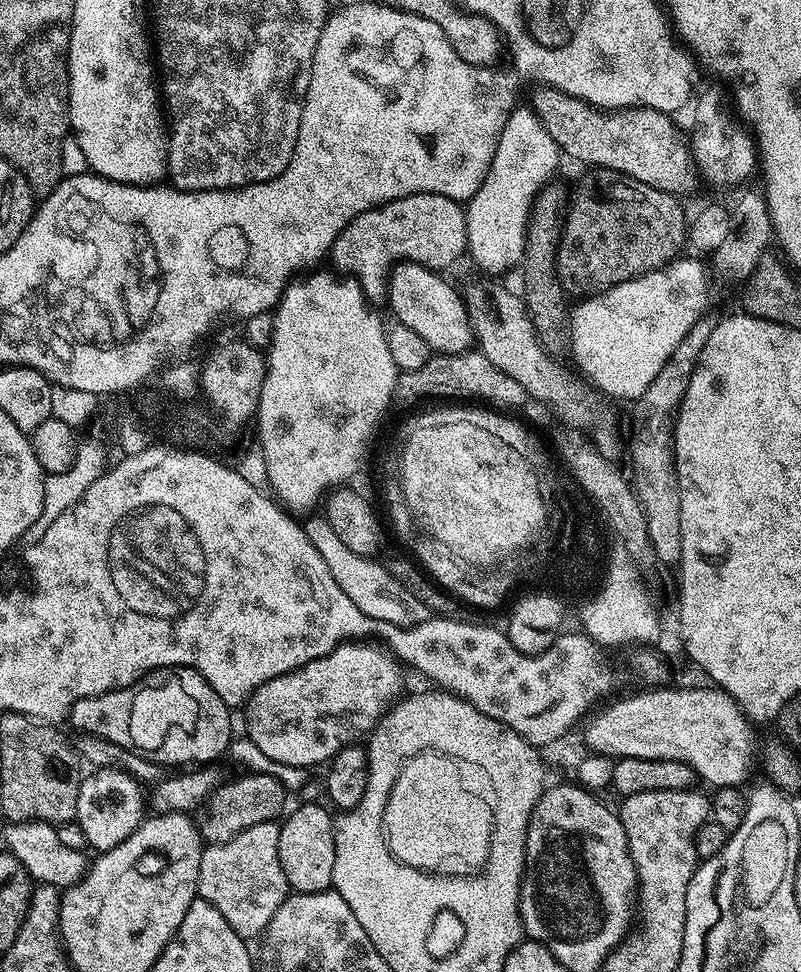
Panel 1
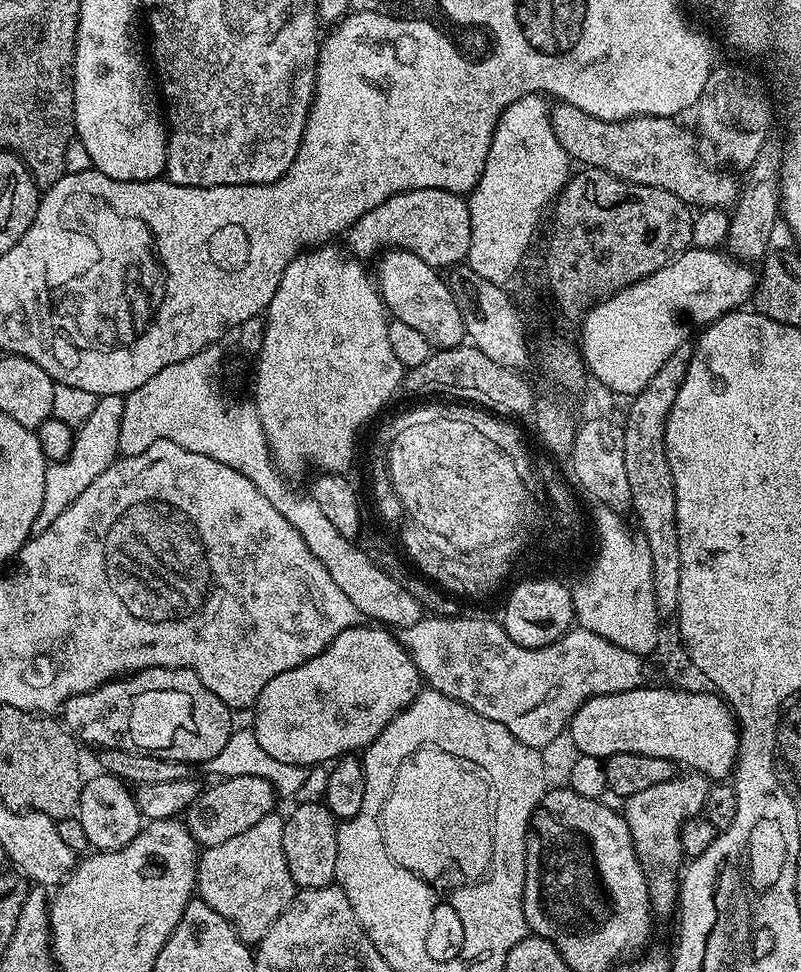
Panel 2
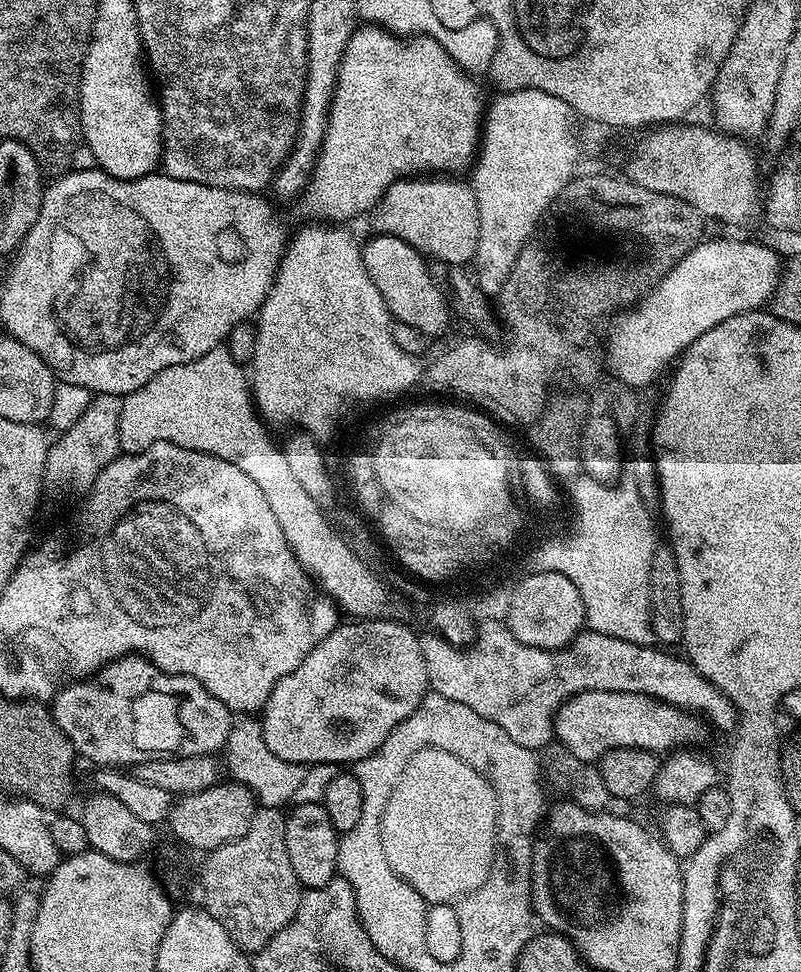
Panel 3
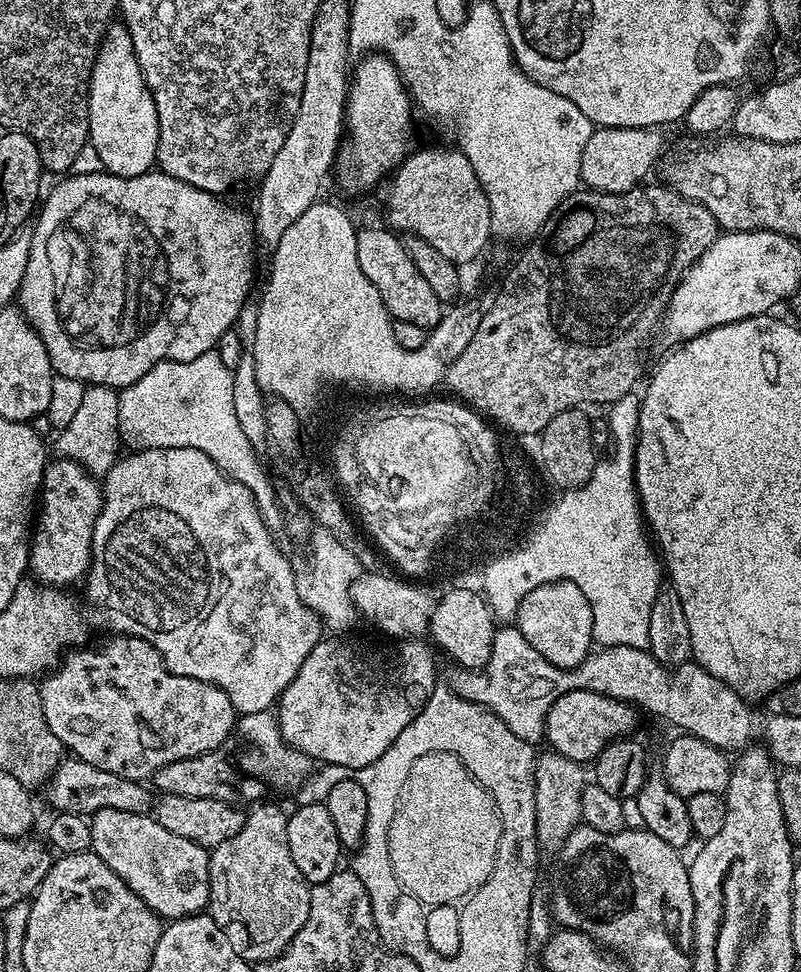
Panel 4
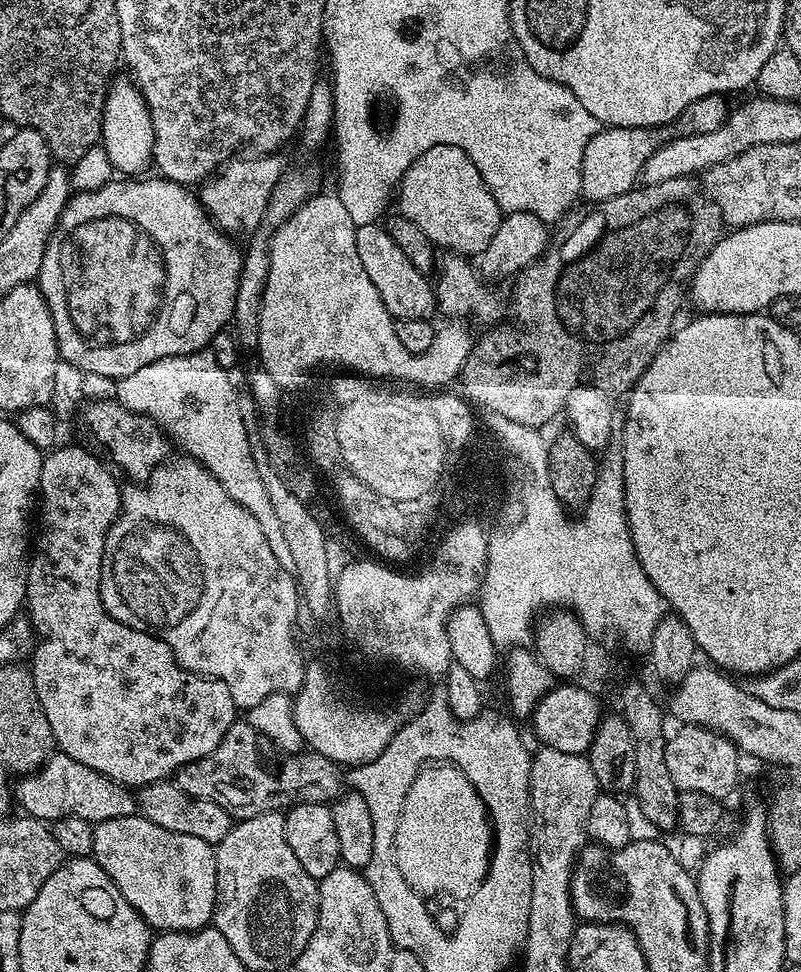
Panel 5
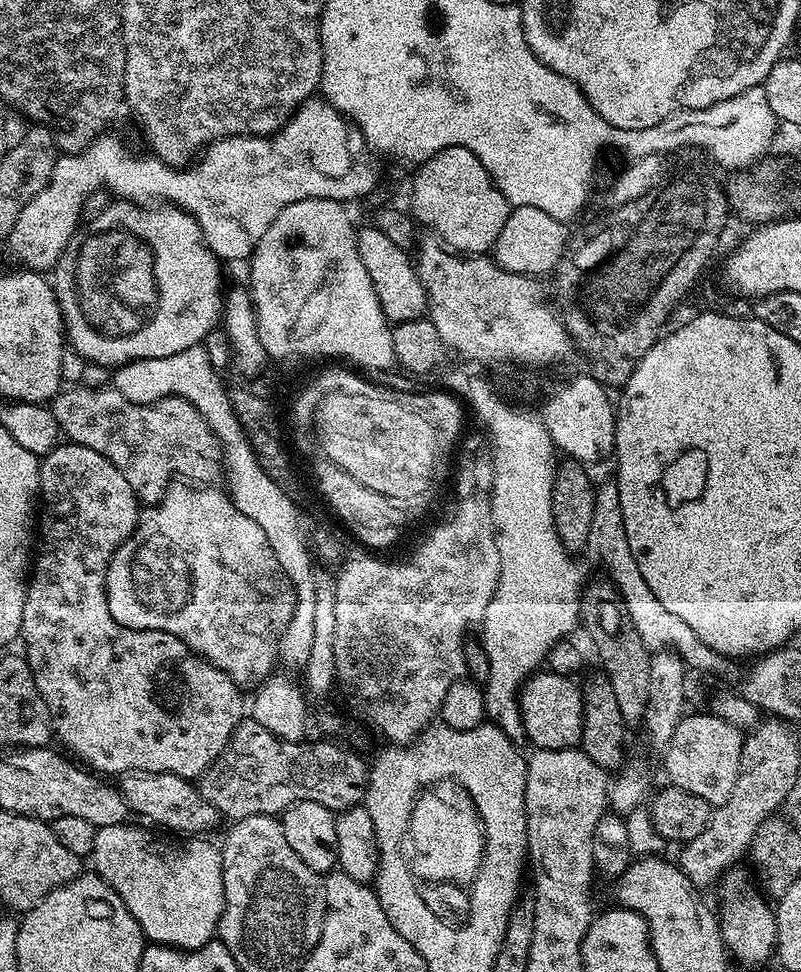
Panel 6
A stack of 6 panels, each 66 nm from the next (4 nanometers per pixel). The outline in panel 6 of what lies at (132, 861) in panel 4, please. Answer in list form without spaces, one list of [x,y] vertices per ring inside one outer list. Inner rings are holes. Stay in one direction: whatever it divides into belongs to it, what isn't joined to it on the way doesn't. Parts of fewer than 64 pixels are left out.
[[[133,822],[102,826],[96,829],[94,850],[90,857],[96,863],[95,875],[105,880],[120,895],[122,902],[134,914],[138,926],[153,944],[169,948],[191,950],[213,943],[224,913],[224,854],[208,838],[188,838],[185,844],[163,840],[151,832],[153,829],[139,828]]]

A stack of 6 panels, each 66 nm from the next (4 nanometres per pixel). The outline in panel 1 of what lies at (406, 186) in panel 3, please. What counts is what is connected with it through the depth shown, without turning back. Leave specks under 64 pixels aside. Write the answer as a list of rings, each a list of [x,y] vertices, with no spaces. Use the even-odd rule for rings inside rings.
[[[410,194],[358,214],[334,238],[330,260],[341,268],[341,273],[360,284],[373,305],[383,305],[388,294],[388,277],[397,264],[411,262],[445,270],[460,255],[465,255],[467,247],[466,212],[457,201],[442,194]]]

